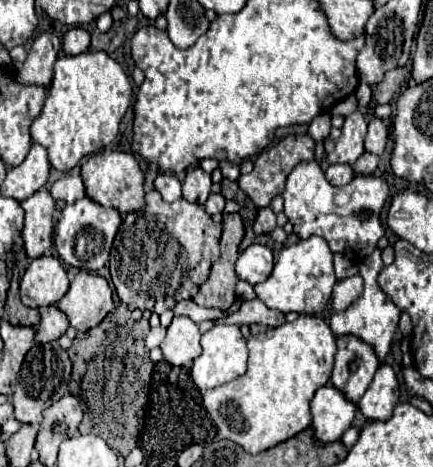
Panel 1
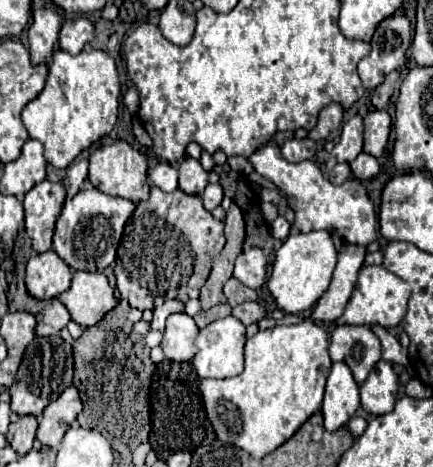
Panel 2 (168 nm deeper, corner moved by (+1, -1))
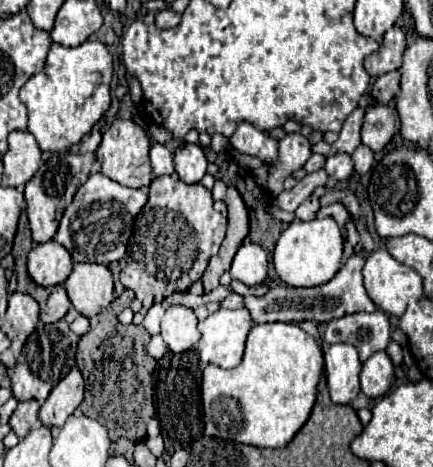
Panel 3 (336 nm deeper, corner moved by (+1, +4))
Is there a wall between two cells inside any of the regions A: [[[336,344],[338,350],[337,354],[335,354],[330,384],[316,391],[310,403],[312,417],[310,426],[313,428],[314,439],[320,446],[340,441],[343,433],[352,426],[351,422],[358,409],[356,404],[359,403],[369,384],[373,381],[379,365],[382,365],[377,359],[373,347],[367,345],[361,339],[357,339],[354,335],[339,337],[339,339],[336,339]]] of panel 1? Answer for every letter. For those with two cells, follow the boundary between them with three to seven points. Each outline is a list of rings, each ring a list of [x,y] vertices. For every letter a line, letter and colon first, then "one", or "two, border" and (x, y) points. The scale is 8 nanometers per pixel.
A: two, border (329, 384), (347, 400), (355, 404)

